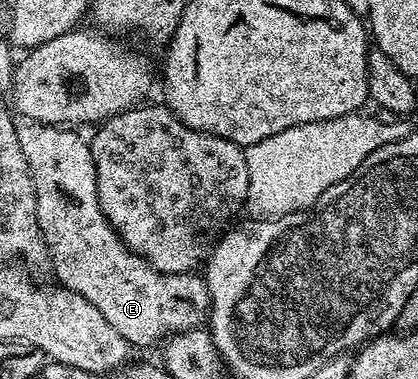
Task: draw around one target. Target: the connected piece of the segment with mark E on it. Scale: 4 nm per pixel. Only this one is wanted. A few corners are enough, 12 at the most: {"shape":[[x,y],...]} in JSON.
{"shape":[[22,120],[52,272],[130,346],[198,328],[204,276],[103,215],[89,141]]}

